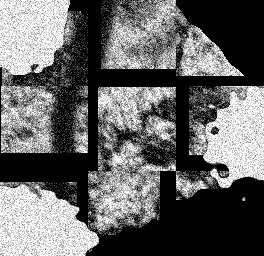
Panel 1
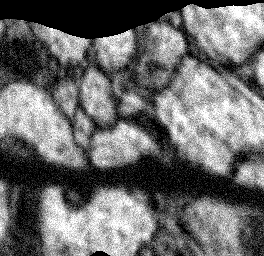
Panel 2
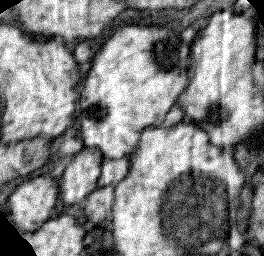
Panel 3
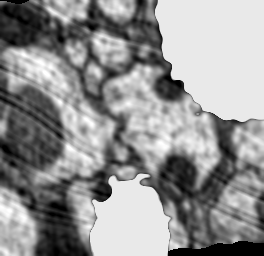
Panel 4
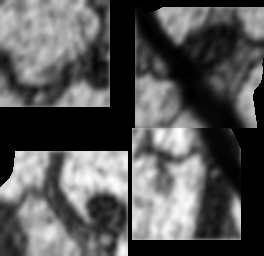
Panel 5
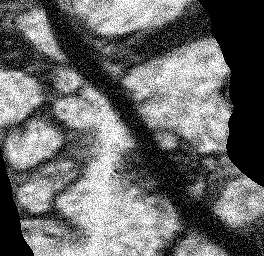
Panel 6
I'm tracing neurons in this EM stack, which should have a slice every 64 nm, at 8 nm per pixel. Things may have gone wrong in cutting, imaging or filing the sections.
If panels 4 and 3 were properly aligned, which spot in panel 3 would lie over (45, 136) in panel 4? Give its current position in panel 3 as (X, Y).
(191, 195)

